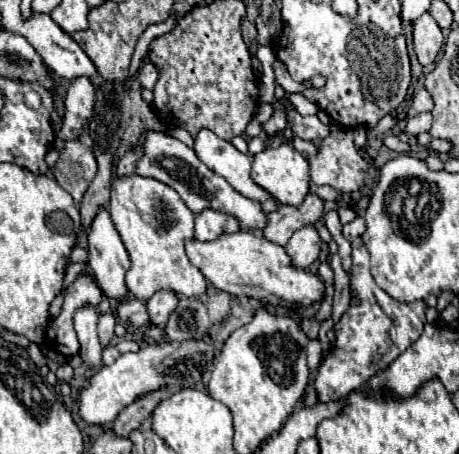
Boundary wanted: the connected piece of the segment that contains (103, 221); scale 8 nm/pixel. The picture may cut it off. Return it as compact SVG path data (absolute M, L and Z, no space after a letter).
M101 208L99 214L95 216L87 240L89 240L87 264L95 274L103 294L109 300L117 300L117 302L125 300L127 296L125 274L131 266L131 260L105 208Z

